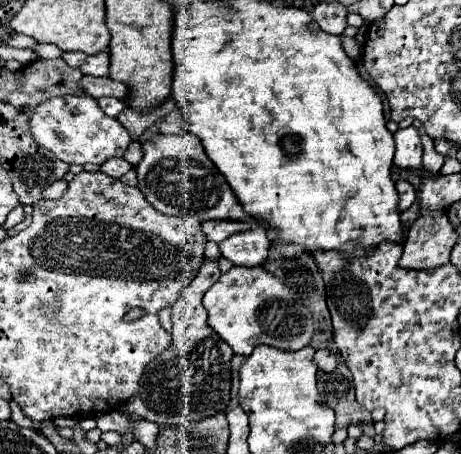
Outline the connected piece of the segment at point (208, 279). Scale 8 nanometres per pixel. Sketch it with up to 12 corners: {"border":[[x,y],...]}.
{"border":[[218,259],[172,305],[168,351],[120,411],[172,425],[226,409],[234,351],[206,321]]}

